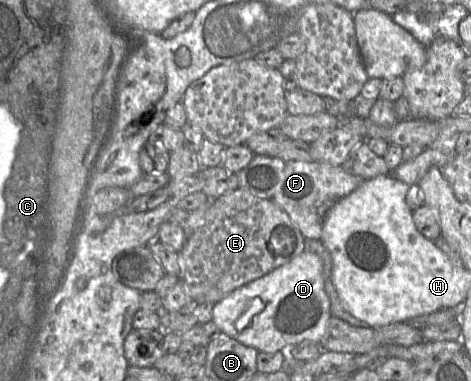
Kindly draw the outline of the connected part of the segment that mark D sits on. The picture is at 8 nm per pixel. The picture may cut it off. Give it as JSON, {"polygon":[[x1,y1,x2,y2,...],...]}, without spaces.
{"polygon":[[304,251,287,264,251,281,214,304,212,321,221,332,258,352,274,353,288,344,296,345,304,340,320,344,324,339,332,316,330,299,324,288,322,259,313,252]]}

